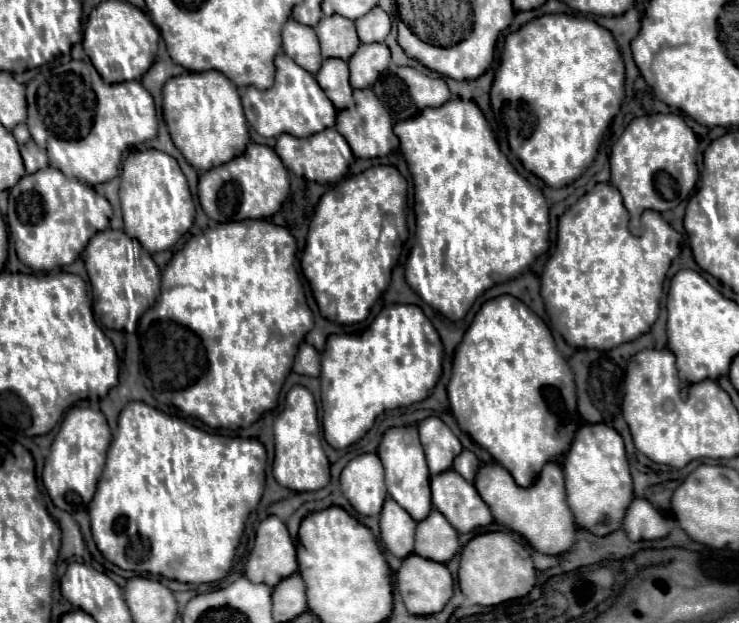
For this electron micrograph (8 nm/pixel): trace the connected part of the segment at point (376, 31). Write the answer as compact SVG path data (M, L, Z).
M375 7L359 21L355 21L355 27L361 43L381 43L391 31L391 19L381 7Z

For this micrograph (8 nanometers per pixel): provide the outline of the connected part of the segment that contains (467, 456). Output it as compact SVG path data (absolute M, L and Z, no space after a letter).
M463 451L457 459L455 459L455 465L453 469L465 479L465 481L473 481L475 479L475 473L479 469L479 459L471 453L471 451Z

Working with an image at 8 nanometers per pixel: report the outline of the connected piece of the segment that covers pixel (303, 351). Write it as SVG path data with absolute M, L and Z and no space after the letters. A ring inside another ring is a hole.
M301 343L299 353L295 357L293 371L299 373L299 375L319 377L319 369L321 369L321 363L319 363L319 353L315 351L315 347L311 347L307 343Z

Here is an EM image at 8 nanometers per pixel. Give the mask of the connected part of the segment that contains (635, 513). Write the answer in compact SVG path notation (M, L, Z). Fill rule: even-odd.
M633 499L623 519L623 531L631 541L653 541L669 533L663 515L645 499Z

